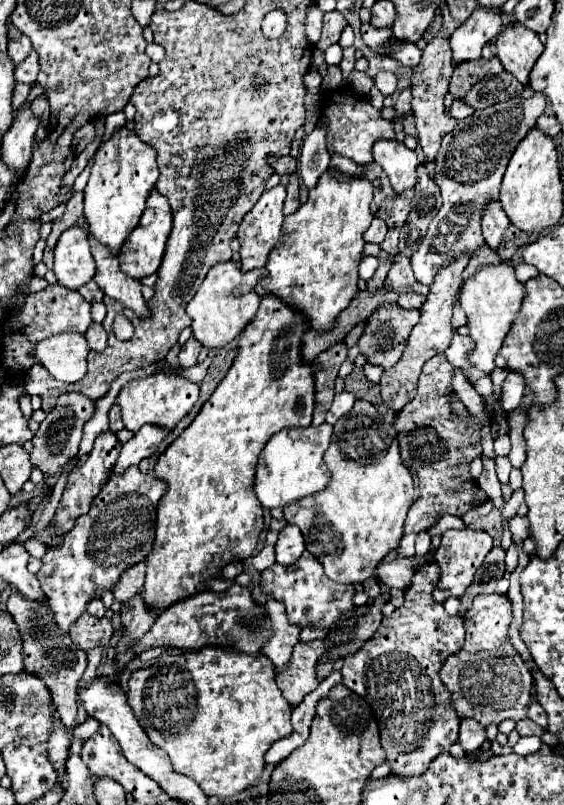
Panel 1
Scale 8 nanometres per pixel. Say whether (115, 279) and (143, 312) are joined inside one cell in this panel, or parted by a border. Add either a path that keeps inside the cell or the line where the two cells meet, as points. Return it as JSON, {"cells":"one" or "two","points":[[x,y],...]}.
{"cells":"one","points":[[125,287]]}

